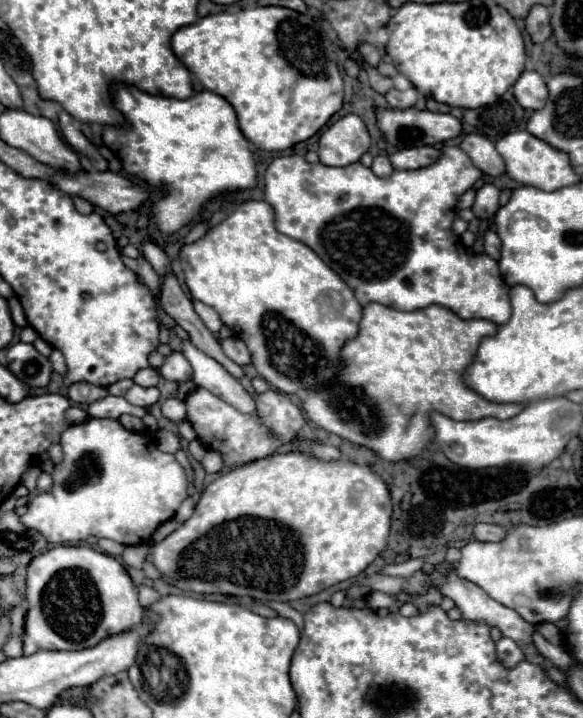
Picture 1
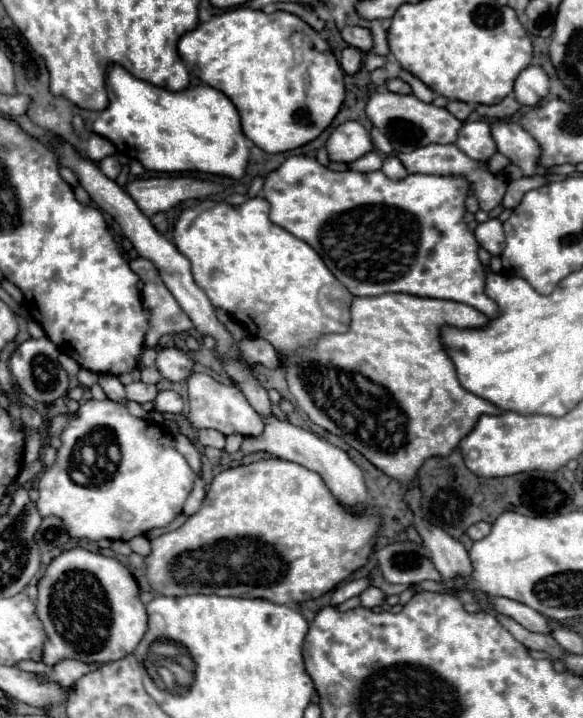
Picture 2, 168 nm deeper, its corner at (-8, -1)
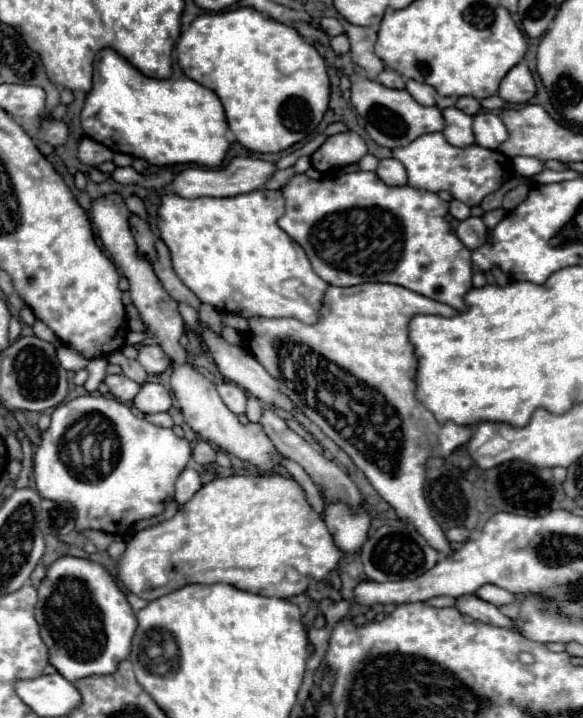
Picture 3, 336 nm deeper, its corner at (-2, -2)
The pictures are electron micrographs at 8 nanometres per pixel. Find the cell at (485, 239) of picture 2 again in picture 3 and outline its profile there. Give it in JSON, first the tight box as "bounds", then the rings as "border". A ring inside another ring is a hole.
{"bounds":[456,217,488,249],"border":[[[468,217],[464,219],[458,229],[456,229],[456,235],[458,239],[468,247],[468,249],[478,249],[486,243],[486,235],[488,235],[488,229],[482,221],[482,217]]]}

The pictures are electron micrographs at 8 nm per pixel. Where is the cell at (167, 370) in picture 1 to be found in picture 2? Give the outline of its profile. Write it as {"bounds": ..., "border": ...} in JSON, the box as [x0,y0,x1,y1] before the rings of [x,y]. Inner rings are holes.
{"bounds":[156,348,192,382],"border":[[[162,348],[156,358],[156,368],[166,380],[180,382],[186,380],[192,374],[192,358],[176,348]]]}

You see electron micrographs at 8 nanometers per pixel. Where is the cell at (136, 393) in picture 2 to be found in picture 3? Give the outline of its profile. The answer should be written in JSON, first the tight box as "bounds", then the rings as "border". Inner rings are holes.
{"bounds":[106,375,142,403],"border":[[[106,375],[106,385],[110,387],[110,393],[118,399],[118,401],[122,401],[122,403],[130,403],[136,395],[138,395],[138,391],[140,391],[140,387],[142,385],[138,385],[138,383],[134,383],[132,379],[126,379],[124,375]]]}

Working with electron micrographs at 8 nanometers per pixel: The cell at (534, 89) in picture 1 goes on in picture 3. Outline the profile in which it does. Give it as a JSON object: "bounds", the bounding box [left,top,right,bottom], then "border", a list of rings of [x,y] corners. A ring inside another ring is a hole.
{"bounds":[498,63,536,103],"border":[[[518,63],[508,71],[500,83],[498,95],[508,103],[528,103],[536,95],[536,83],[526,63]]]}

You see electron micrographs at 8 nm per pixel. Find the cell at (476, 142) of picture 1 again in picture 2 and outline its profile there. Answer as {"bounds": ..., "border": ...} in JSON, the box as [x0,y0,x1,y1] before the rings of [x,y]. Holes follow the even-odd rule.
{"bounds":[456,120,496,162],"border":[[[484,120],[464,122],[458,134],[456,146],[474,160],[488,162],[492,154],[496,154],[496,144],[490,136],[490,126]]]}

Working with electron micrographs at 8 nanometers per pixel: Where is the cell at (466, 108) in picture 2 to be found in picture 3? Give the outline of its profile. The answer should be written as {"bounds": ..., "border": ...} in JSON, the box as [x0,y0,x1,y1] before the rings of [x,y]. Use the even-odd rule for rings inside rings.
{"bounds":[456,97,480,115],"border":[[[460,97],[460,99],[456,101],[456,107],[458,107],[460,111],[464,111],[466,115],[476,115],[476,113],[480,111],[480,103],[478,103],[474,97]]]}

